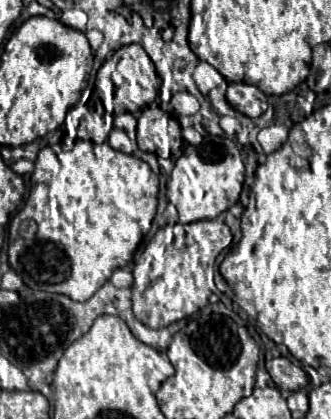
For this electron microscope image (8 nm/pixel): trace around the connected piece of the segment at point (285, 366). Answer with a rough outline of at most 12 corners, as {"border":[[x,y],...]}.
{"border":[[287,357],[267,363],[267,373],[279,389],[299,391],[307,375]]}

